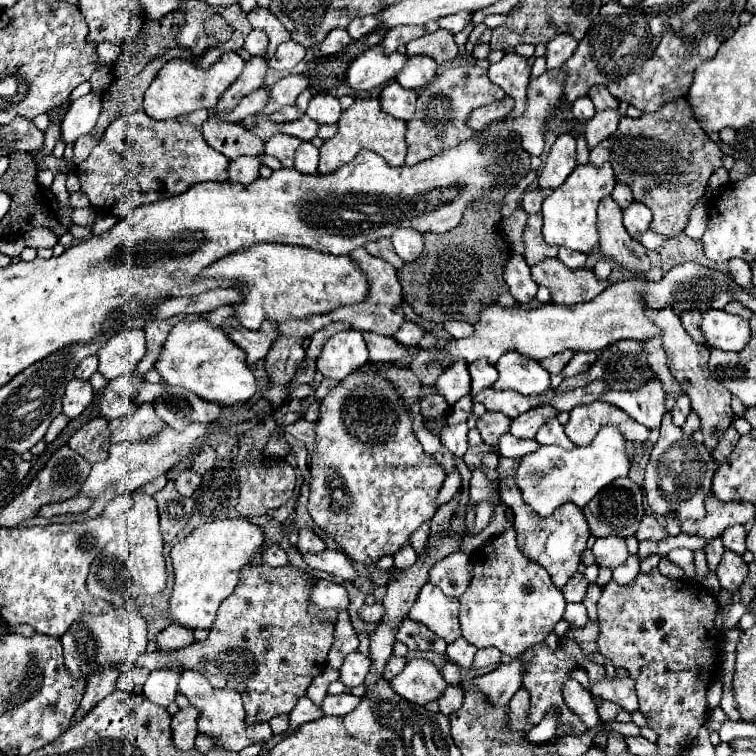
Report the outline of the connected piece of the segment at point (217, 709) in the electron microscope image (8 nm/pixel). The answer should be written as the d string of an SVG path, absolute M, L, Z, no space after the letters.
M200 673L196 675L182 675L180 677L180 685L178 691L182 695L186 695L186 699L190 701L190 705L196 705L196 709L200 709L200 719L198 719L198 731L212 737L216 741L216 745L228 749L228 751L242 751L248 745L260 743L272 743L272 729L268 723L248 723L246 721L246 713L244 713L244 703L240 693L236 693L234 689L216 689L212 687L208 681L204 681L204 677Z

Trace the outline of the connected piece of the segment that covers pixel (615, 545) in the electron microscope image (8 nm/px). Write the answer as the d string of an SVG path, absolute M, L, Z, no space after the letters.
M620 537L598 539L592 547L592 553L596 557L596 565L598 567L608 567L608 569L616 569L618 565L622 565L628 559L626 543Z

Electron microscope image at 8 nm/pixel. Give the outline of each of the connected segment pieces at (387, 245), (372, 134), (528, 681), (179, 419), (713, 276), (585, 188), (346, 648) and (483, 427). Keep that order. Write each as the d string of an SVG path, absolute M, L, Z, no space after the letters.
M380 239L380 241L372 241L366 245L366 251L374 257L382 257L384 261L388 261L392 267L400 269L404 265L404 261L400 261L400 257L396 257L394 249L392 249L392 241L390 239Z
M366 97L366 99L356 99L352 103L352 107L348 111L342 113L340 121L338 121L338 133L324 141L324 145L320 147L320 167L318 173L332 173L336 169L340 169L342 165L350 163L362 149L370 149L374 153L378 153L380 157L386 159L388 165L400 167L404 165L404 157L406 157L406 141L404 141L404 131L406 131L406 123L400 119L394 119L392 115L384 113L380 109L380 103L376 97Z
M540 643L540 645L534 645L532 649L528 649L526 657L530 659L530 665L526 667L526 673L524 673L524 687L530 691L532 695L532 709L530 709L530 721L536 725L544 713L550 709L550 707L558 707L560 709L560 725L572 725L580 735L588 731L588 727L584 727L584 723L566 707L564 699L562 699L562 683L568 679L568 671L572 667L576 667L576 661L570 659L570 657L564 657L562 651L558 649L556 653L548 653L546 645Z
M166 385L164 393L156 397L152 403L156 413L162 417L162 421L174 429L184 429L188 423L208 423L220 417L222 407L210 401L204 401L196 397L192 391L178 387L178 385Z
M684 263L672 267L662 281L642 281L640 277L632 277L604 289L596 299L574 305L556 305L546 303L538 309L522 309L522 307L502 307L498 303L486 305L480 313L480 319L472 325L474 333L466 339L450 339L444 347L438 349L436 365L442 365L446 359L456 363L464 359L468 363L486 359L496 363L504 353L516 351L536 361L562 353L566 349L572 351L598 351L620 339L644 341L658 335L658 327L644 315L644 307L660 309L664 305L672 305L676 313L686 309L722 309L732 301L730 285L736 285L728 273L720 273L716 269L708 269L698 263Z
M590 163L578 165L570 173L570 177L564 181L564 185L554 189L542 205L542 215L544 215L542 235L544 235L544 241L548 245L558 245L558 247L562 245L562 247L568 247L572 251L590 253L594 249L594 245L598 243L596 209L598 209L600 201L612 193L614 185L616 185L616 179L614 179L612 165L604 163L598 169Z
M338 611L338 621L336 621L336 631L334 631L334 645L328 653L328 667L338 669L344 661L344 657L352 651L358 649L358 637L352 629L348 611Z
M486 411L482 417L478 417L476 423L476 429L480 431L484 443L488 445L496 445L498 437L508 433L508 427L510 427L510 417L498 411Z

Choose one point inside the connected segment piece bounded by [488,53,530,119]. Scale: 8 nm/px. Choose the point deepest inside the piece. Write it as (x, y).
(512, 73)

